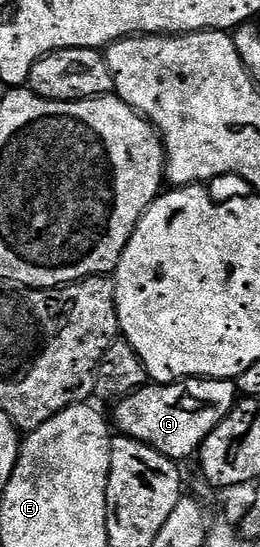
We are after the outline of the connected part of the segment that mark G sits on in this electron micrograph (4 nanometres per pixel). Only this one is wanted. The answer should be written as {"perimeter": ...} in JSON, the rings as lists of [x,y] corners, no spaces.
{"perimeter":[[[196,377],[185,381],[173,381],[170,385],[157,383],[147,384],[144,389],[137,389],[131,397],[124,397],[113,406],[112,421],[120,428],[121,436],[136,437],[140,443],[151,445],[164,456],[179,463],[185,462],[185,457],[193,458],[202,445],[202,438],[209,435],[210,430],[218,426],[228,413],[234,410],[236,404],[236,385],[233,380],[216,377]]]}

